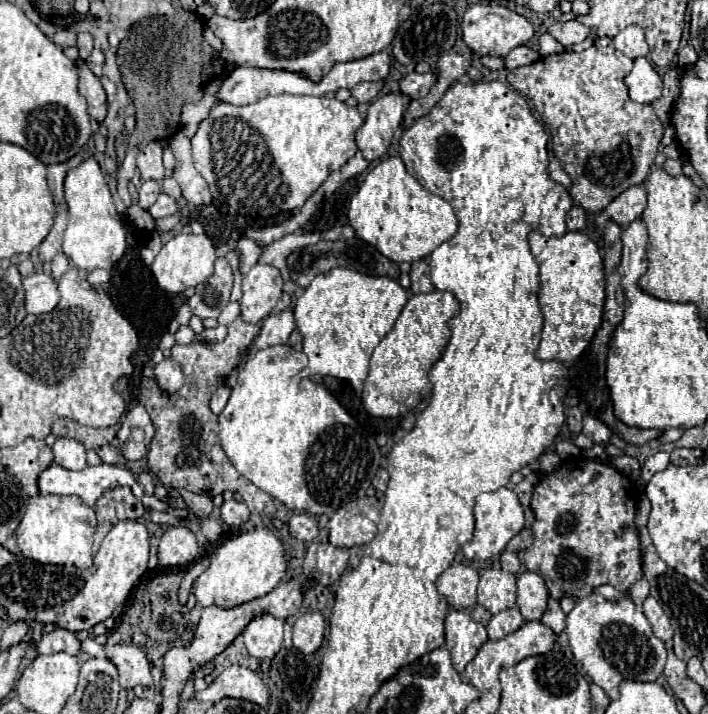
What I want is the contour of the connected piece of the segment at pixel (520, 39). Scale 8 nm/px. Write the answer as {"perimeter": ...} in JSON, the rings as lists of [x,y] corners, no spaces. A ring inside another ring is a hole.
{"perimeter":[[[472,4],[472,6],[468,6],[468,10],[464,12],[464,18],[462,18],[462,38],[464,38],[466,46],[478,56],[482,56],[482,54],[506,56],[512,48],[526,44],[532,36],[534,36],[532,24],[524,16],[508,10],[506,6]]]}

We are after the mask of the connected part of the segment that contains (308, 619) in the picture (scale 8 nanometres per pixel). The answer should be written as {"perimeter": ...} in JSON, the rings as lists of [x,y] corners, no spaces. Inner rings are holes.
{"perimeter":[[[304,614],[294,622],[294,648],[300,650],[302,654],[314,654],[324,640],[324,630],[326,630],[326,622],[320,614]]]}

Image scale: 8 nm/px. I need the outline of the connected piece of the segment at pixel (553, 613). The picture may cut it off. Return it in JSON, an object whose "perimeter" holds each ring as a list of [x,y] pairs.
{"perimeter":[[[550,600],[550,602],[548,602],[548,608],[546,608],[544,616],[542,616],[542,622],[544,622],[548,628],[552,628],[554,634],[560,634],[560,632],[566,628],[566,614],[562,612],[560,602],[556,602],[556,600]]]}

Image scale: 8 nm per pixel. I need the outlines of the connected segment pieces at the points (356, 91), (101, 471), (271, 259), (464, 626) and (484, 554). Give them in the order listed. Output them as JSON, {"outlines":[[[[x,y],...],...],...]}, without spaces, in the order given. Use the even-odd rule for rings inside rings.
{"outlines":[[[[360,82],[350,92],[360,104],[370,104],[378,96],[380,88],[382,88],[382,82]]],[[[50,464],[38,476],[38,490],[42,496],[46,494],[76,494],[88,506],[94,506],[96,500],[110,488],[118,486],[134,486],[136,478],[128,468],[120,468],[114,464],[86,466],[84,470],[72,472],[58,464]]],[[[318,231],[291,233],[272,244],[268,244],[264,248],[264,252],[260,254],[260,264],[270,264],[274,268],[280,270],[284,281],[290,280],[290,273],[286,265],[288,254],[292,254],[296,248],[305,248],[308,245],[313,245],[321,241],[321,234]]],[[[450,610],[446,616],[446,648],[452,656],[452,664],[458,672],[476,656],[478,648],[488,640],[486,628],[464,610]]],[[[500,488],[496,492],[488,492],[488,494],[480,494],[476,498],[476,506],[474,506],[474,516],[476,516],[476,530],[470,542],[466,542],[460,550],[468,560],[488,560],[496,554],[500,554],[506,544],[524,528],[525,517],[524,509],[518,502],[518,496],[514,490],[508,488]]]]}

